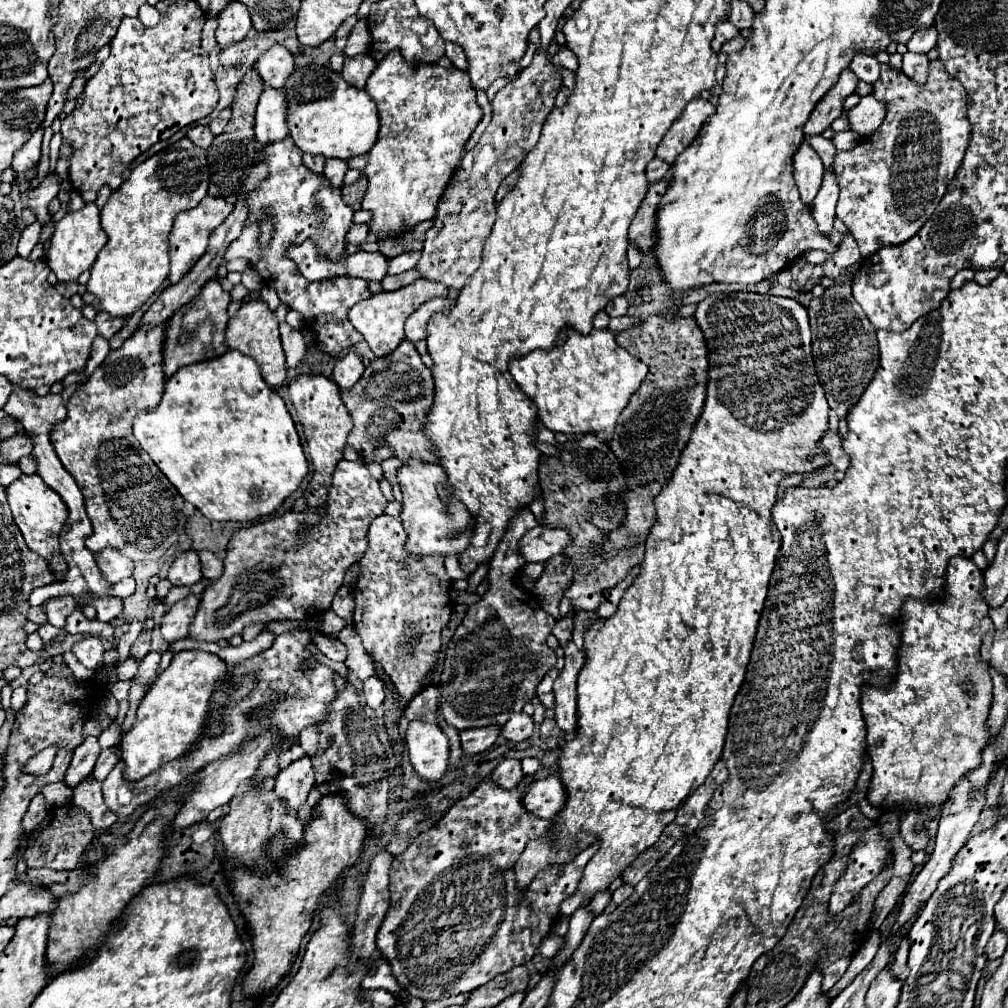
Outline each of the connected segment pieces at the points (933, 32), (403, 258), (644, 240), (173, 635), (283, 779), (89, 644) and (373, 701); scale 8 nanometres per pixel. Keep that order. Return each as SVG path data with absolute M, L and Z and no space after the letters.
M933 25L919 27L913 33L913 37L909 39L907 47L909 47L909 51L915 51L915 53L929 53L935 47L935 41L937 41L937 29Z
M401 253L397 257L391 257L389 259L389 269L387 269L387 275L397 275L397 273L403 273L403 271L409 271L417 265L421 253Z
M671 173L665 175L665 179L651 183L649 191L637 211L637 215L633 217L631 225L629 225L629 239L647 255L651 255L651 247L653 247L653 235L655 235L655 211L657 211L657 203L659 197L665 193L667 185L671 181Z
M189 595L189 597L185 597L183 601L175 603L175 605L163 615L163 621L161 621L161 625L159 625L159 631L161 631L161 637L163 637L167 643L185 639L187 629L189 629L189 623L193 621L193 615L195 615L195 611L197 611L197 605L199 605L199 597L197 597L197 595Z
M303 755L301 759L289 763L277 777L275 777L275 789L273 793L285 803L287 813L295 815L297 809L305 803L309 791L313 789L313 767L309 763L309 757Z
M85 637L83 641L73 645L73 653L81 665L91 671L97 671L103 665L103 643L99 637Z
M369 677L369 679L363 683L363 697L365 697L365 703L367 703L371 709L381 707L381 703L383 703L383 699L385 699L383 683L381 683L377 677Z

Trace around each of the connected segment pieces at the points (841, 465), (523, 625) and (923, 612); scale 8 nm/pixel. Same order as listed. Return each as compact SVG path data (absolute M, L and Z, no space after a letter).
M825 433L821 439L819 439L819 445L817 445L819 449L821 449L821 453L825 455L825 459L827 459L827 463L831 465L831 467L835 467L837 471L845 471L847 467L849 467L849 457L843 453L843 449L841 449L841 437L839 437L839 433Z
M509 535L501 537L499 547L489 563L489 589L485 595L469 605L463 623L455 629L453 639L445 647L445 661L443 661L443 671L441 671L441 681L439 681L439 709L443 719L453 725L455 729L473 729L473 727L491 727L499 725L503 727L505 721L509 719L511 711L511 701L513 701L513 711L519 713L527 701L533 699L535 689L541 681L541 677L555 665L555 653L553 649L547 647L545 639L551 633L551 627L555 625L555 619L545 613L537 599L521 587L511 581L519 567L523 567L527 561L517 555L517 541L521 535Z
M961 555L949 559L945 573L943 597L915 599L909 597L897 619L899 651L897 673L889 683L861 687L861 711L867 725L867 753L873 763L869 801L877 807L917 801L919 805L939 807L949 799L951 789L973 769L979 767L979 751L987 743L987 717L991 707L989 667L979 659L979 647L987 633L993 631L989 605L983 599L983 571Z

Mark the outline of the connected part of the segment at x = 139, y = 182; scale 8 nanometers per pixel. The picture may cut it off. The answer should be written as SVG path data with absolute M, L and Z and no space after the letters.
M187 137L155 153L137 165L101 209L101 227L109 241L91 267L87 291L99 301L99 309L111 317L133 315L169 275L167 235L177 213L193 209L205 195L209 169L205 151Z

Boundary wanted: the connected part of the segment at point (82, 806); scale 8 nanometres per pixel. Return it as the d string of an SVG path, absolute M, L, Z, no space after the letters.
M81 781L73 789L73 805L79 811L85 811L89 815L89 821L93 827L111 827L117 821L117 815L113 815L101 795L101 783L93 781Z

